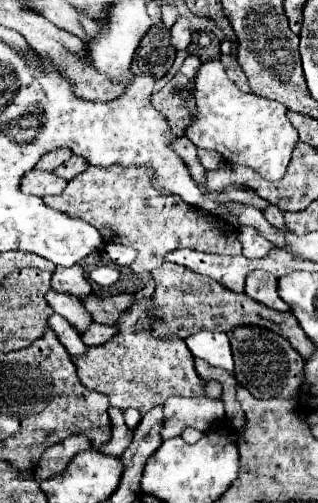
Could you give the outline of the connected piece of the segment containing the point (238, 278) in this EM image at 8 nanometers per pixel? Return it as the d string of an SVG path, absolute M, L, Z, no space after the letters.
M174 250L166 256L168 262L176 262L176 264L182 264L198 274L208 274L210 278L214 278L216 282L220 282L224 288L240 294L244 292L244 280L246 280L246 274L250 270L256 270L256 268L250 268L250 262L254 260L248 260L244 256L218 256L218 254L208 254L208 252L196 252L196 250Z

